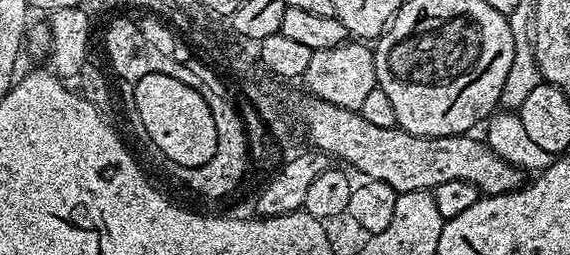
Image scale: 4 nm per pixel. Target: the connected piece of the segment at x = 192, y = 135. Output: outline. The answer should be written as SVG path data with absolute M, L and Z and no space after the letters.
M145 75L145 79L134 82L135 113L147 132L147 137L175 165L184 165L184 170L196 169L199 165L209 163L217 151L217 127L213 115L209 111L209 103L201 99L193 87L181 83L181 79L173 79L169 75Z

